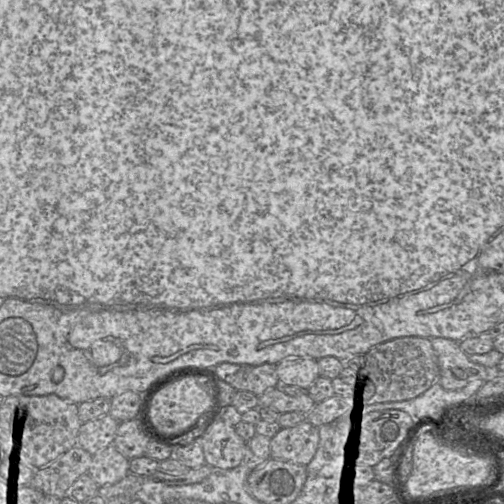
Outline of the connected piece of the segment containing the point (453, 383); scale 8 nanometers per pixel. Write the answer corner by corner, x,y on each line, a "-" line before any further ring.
428,338
439,362
438,383
446,390
462,389
474,380
490,380
499,374
497,366
485,367
474,363
458,342
443,338

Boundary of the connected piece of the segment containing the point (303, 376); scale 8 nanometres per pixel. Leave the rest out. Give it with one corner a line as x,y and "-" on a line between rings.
287,358
276,366
279,385
308,390
320,376
317,360
312,358

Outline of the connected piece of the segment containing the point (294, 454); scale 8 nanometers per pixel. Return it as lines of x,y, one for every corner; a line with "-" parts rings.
308,421
281,428
270,439
271,458
307,466
319,446
319,430

